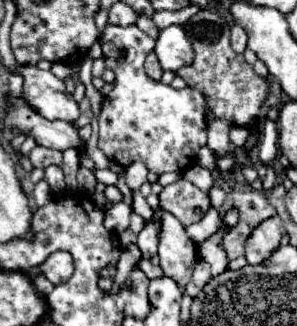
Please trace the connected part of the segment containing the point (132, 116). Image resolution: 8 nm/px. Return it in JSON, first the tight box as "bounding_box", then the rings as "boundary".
{"bounding_box":[98,24,206,174],"boundary":[[[106,24],[100,44],[106,68],[116,74],[116,80],[98,116],[98,148],[110,162],[124,168],[132,162],[146,164],[154,174],[184,172],[190,168],[198,150],[206,144],[206,102],[202,92],[188,86],[184,90],[174,90],[172,86],[150,80],[144,72],[144,58],[152,52],[154,40],[134,24]]]}

